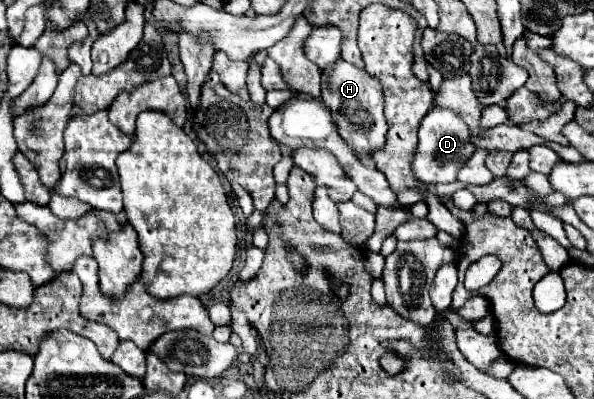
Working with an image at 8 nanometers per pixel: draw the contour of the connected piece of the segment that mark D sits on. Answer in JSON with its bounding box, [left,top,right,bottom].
[412,106,476,186]

